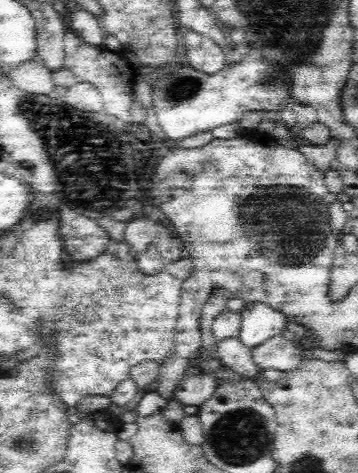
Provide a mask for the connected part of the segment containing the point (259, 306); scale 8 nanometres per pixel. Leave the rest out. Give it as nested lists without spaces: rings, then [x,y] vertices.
[[[250,301],[240,311],[242,315],[242,329],[238,339],[244,341],[250,349],[258,347],[266,339],[274,335],[282,335],[288,325],[288,315],[276,311],[266,301]]]

